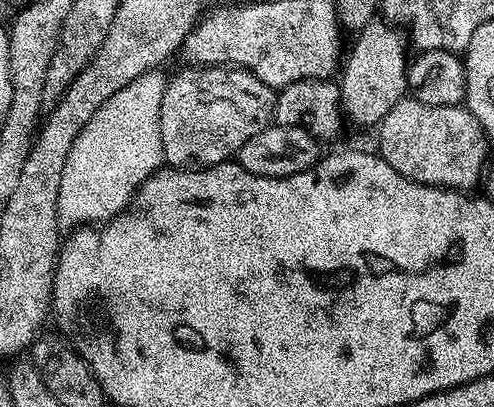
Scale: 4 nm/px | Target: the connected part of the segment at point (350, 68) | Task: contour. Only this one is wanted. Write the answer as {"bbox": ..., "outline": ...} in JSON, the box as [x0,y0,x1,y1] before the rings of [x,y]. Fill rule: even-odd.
{"bbox":[340,20,408,128],"outline":[[[382,20],[369,22],[363,30],[357,31],[355,38],[358,39],[351,50],[349,47],[344,58],[344,69],[340,74],[342,109],[349,121],[351,118],[358,126],[374,128],[384,116],[388,116],[388,112],[392,112],[392,108],[396,108],[401,98],[407,97],[408,42],[401,29]]]}

